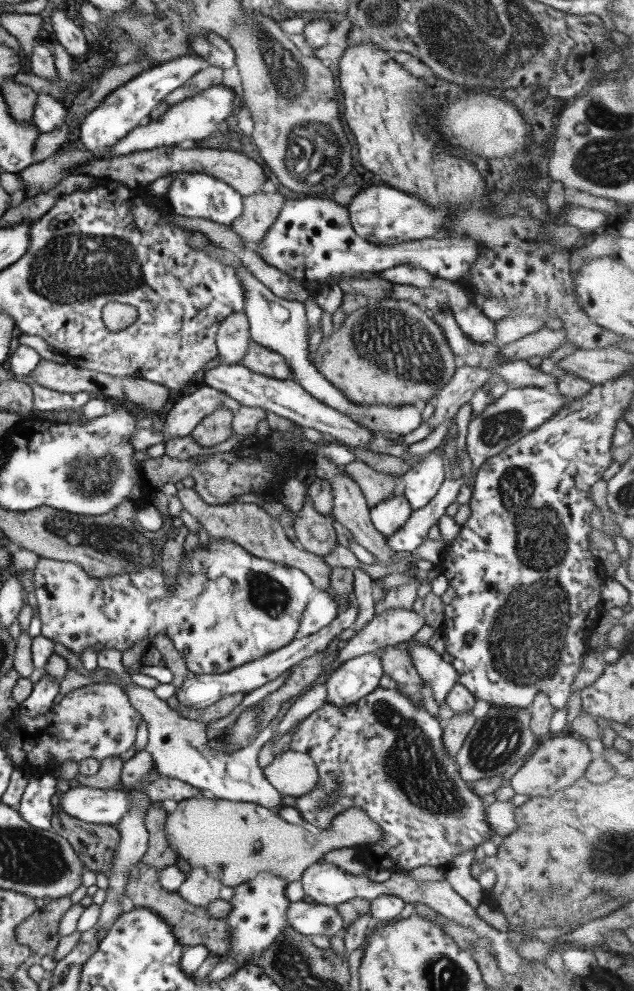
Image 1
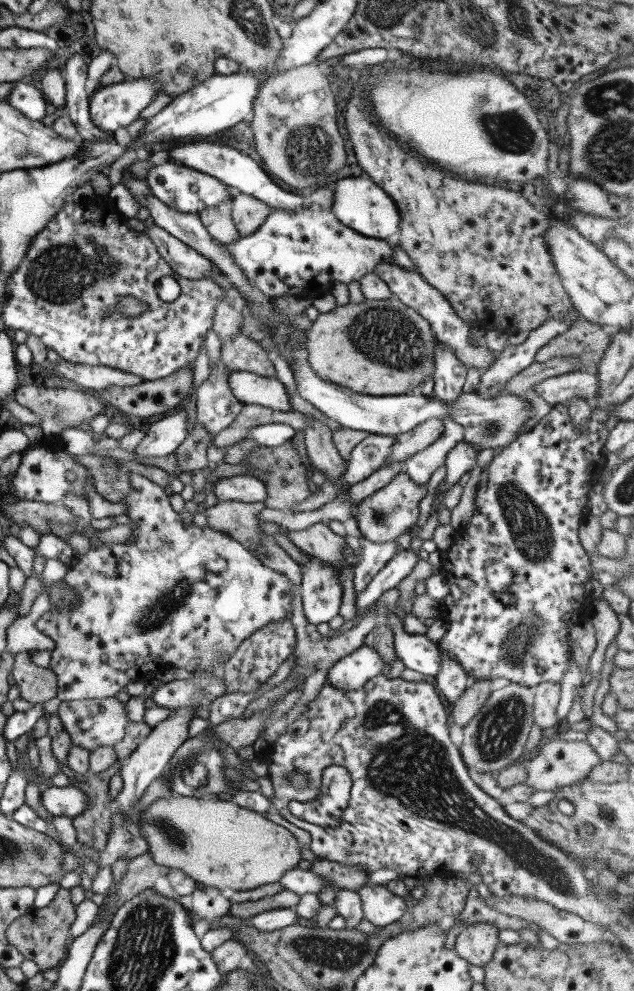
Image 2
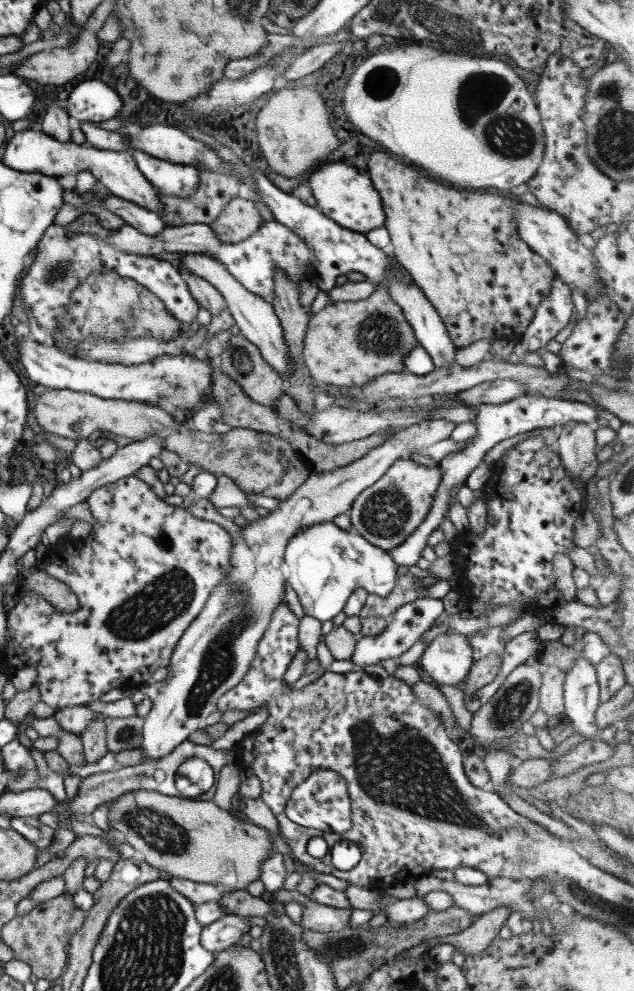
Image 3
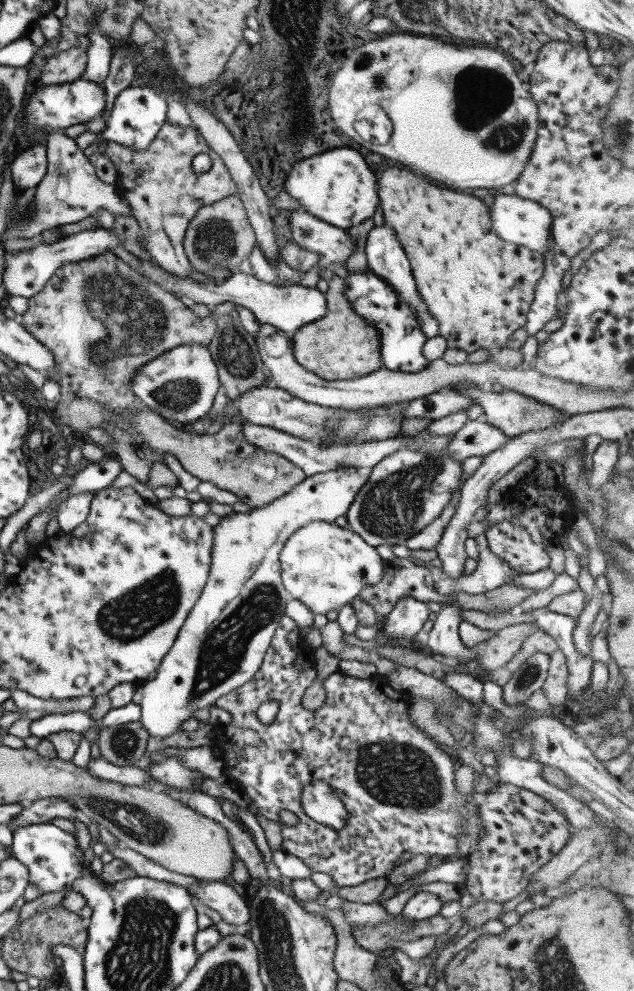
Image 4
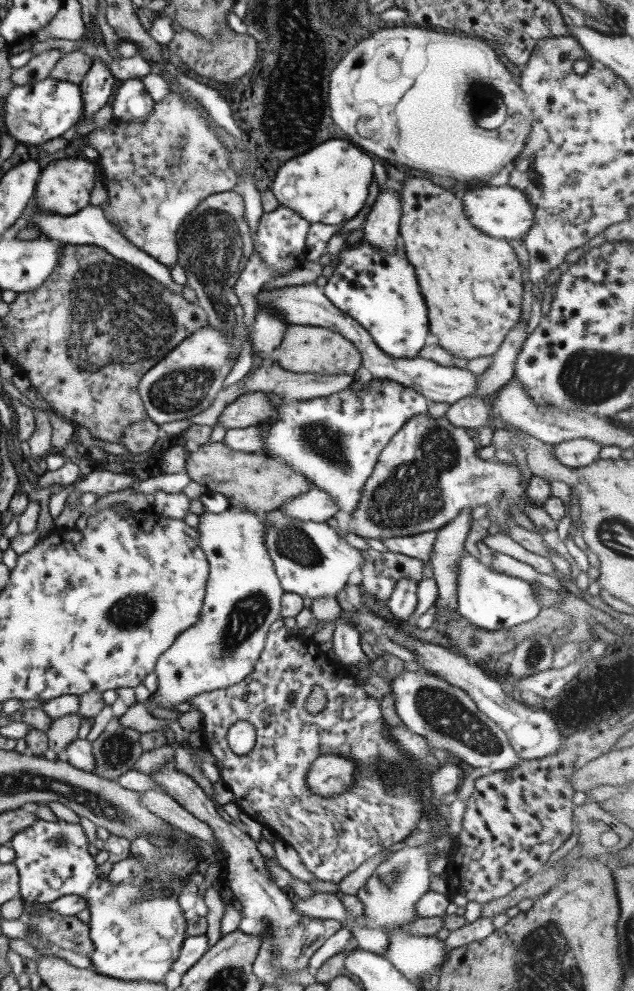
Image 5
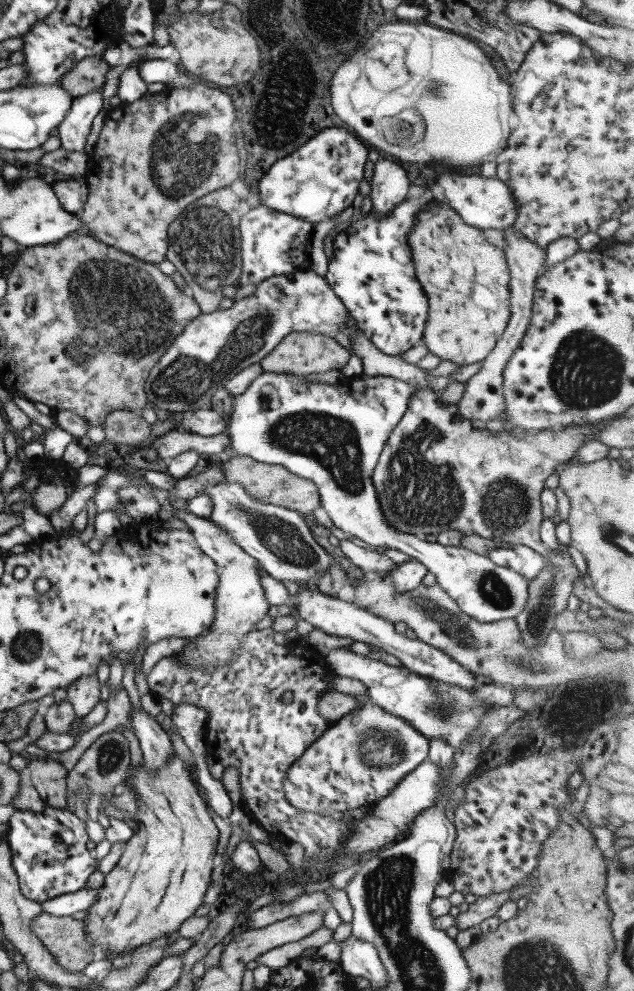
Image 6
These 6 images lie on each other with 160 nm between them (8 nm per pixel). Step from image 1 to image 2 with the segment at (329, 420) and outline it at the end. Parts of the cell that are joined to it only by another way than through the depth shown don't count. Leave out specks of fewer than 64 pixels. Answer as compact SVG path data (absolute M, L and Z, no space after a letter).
M247 371L228 372L227 388L242 405L259 404L277 412L293 412L284 387L274 377L261 377Z

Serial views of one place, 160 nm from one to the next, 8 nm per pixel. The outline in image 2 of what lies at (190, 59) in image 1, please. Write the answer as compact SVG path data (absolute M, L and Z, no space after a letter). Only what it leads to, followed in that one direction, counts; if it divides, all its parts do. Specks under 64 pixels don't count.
M154 78L125 79L120 83L97 87L88 97L88 115L91 122L102 131L113 134L117 128L125 128L137 119L137 115L151 101L151 96L157 94Z

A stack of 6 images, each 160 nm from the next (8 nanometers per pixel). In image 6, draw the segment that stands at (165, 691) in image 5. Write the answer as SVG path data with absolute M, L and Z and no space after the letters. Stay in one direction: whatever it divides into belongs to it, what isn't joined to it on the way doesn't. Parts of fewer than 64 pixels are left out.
M178 510L175 516L186 523L200 550L210 556L216 564L219 584L214 602L213 621L207 628L211 631L204 630L201 634L189 639L189 643L183 647L180 653L171 656L175 655L185 669L195 669L199 670L201 674L203 672L208 674L209 671L226 667L230 663L244 636L253 631L254 624L266 616L270 605L264 599L259 584L259 566L256 560L232 542L230 536L226 534L226 530L216 528L208 517L199 518L184 510Z

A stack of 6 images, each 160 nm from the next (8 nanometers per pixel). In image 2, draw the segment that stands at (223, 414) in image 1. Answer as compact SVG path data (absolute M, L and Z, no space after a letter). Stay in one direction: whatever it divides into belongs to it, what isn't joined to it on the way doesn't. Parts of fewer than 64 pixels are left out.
M193 424L193 430L185 434L184 439L174 450L180 473L203 469L209 465L205 459L205 450L210 440L213 440L212 434L209 434L201 425Z

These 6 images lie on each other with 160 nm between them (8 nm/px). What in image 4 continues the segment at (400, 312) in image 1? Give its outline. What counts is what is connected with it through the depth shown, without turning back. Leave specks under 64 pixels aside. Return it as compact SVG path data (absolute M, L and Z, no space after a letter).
M333 275L327 282L324 292L328 297L328 312L323 318L318 318L305 326L300 326L290 339L290 350L293 359L303 369L315 374L319 379L351 380L383 369L379 355L379 331L370 322L359 316L343 296L344 281Z

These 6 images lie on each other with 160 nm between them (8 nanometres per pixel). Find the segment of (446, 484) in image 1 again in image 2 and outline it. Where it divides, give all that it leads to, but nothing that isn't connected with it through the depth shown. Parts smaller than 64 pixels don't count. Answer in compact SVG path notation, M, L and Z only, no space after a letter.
M359 535L361 548L361 559L352 568L352 583L355 597L357 593L368 586L371 578L374 574L377 574L378 570L381 570L385 563L397 552L397 550L403 549L395 540L389 540L389 542L369 542Z

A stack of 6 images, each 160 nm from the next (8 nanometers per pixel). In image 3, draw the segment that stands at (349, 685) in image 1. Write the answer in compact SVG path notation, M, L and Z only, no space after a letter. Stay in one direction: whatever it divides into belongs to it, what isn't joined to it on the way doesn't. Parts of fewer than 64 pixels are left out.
M429 597L418 598L417 600L413 600L413 602L408 602L400 606L393 612L390 618L386 618L387 626L385 626L380 633L373 636L361 636L361 638L356 641L353 654L349 658L353 661L353 664L356 664L355 670L363 670L362 668L364 666L377 664L382 660L396 660L396 658L400 654L403 654L426 630L432 628L442 612L443 604L441 603L441 599L432 599Z

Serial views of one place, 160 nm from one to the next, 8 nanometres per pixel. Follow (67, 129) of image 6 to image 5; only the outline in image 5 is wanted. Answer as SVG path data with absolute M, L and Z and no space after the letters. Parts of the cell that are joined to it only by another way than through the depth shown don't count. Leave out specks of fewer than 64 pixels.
M92 58L88 73L78 84L81 91L82 109L74 126L78 126L84 118L93 116L113 96L113 82L113 75L106 68L106 64L100 59Z

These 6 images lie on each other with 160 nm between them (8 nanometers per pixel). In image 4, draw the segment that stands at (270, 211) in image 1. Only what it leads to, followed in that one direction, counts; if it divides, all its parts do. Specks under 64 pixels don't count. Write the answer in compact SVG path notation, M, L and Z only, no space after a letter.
M235 194L198 208L187 223L182 247L190 267L195 272L206 274L214 280L224 281L244 268L254 242L253 229L240 198Z

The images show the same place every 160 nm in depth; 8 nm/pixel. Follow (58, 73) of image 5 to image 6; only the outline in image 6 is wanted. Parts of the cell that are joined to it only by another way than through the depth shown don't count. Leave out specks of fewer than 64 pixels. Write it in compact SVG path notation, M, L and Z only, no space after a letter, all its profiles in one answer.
M100 55L87 56L68 68L58 84L72 98L97 92L103 88L108 67Z

